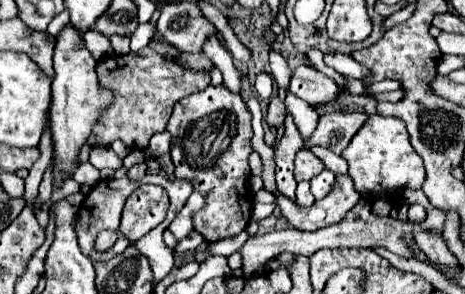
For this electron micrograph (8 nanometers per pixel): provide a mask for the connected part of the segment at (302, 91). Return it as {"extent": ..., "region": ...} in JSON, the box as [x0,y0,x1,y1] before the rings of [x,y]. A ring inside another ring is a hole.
{"extent":[291,64,339,108],"region":[[[303,64],[293,70],[291,92],[317,108],[335,100],[339,94],[339,88],[323,72],[315,70],[311,64]]]}

